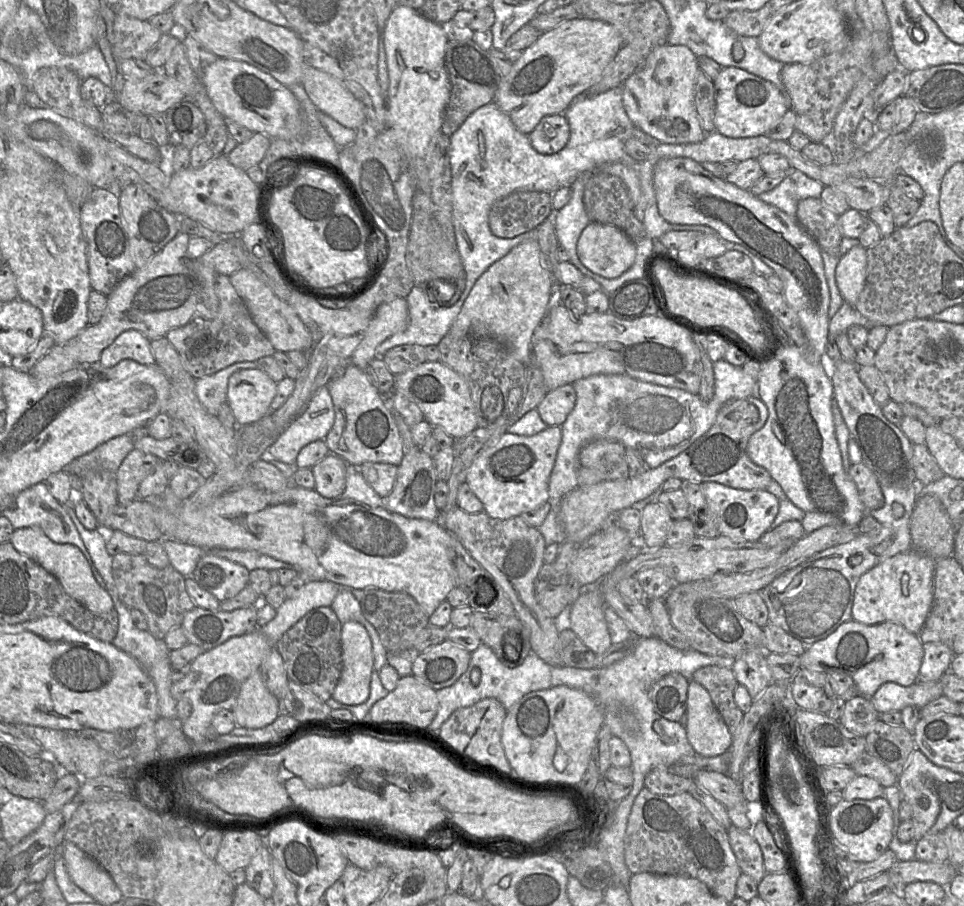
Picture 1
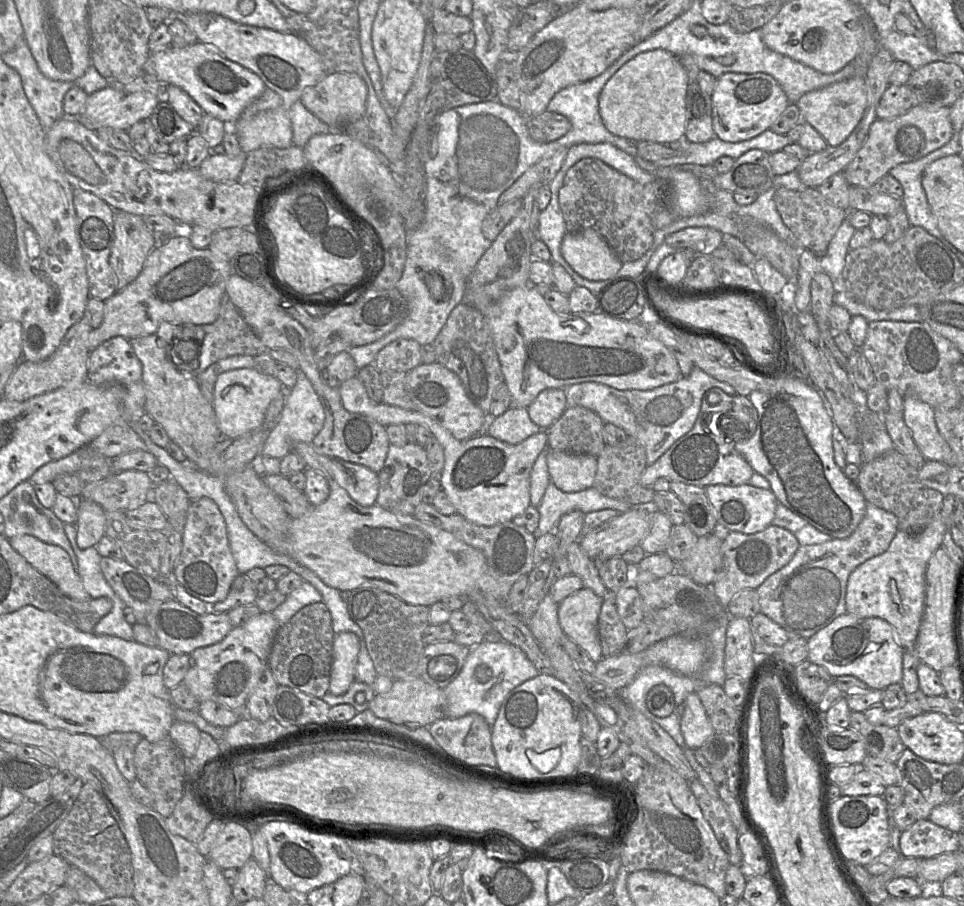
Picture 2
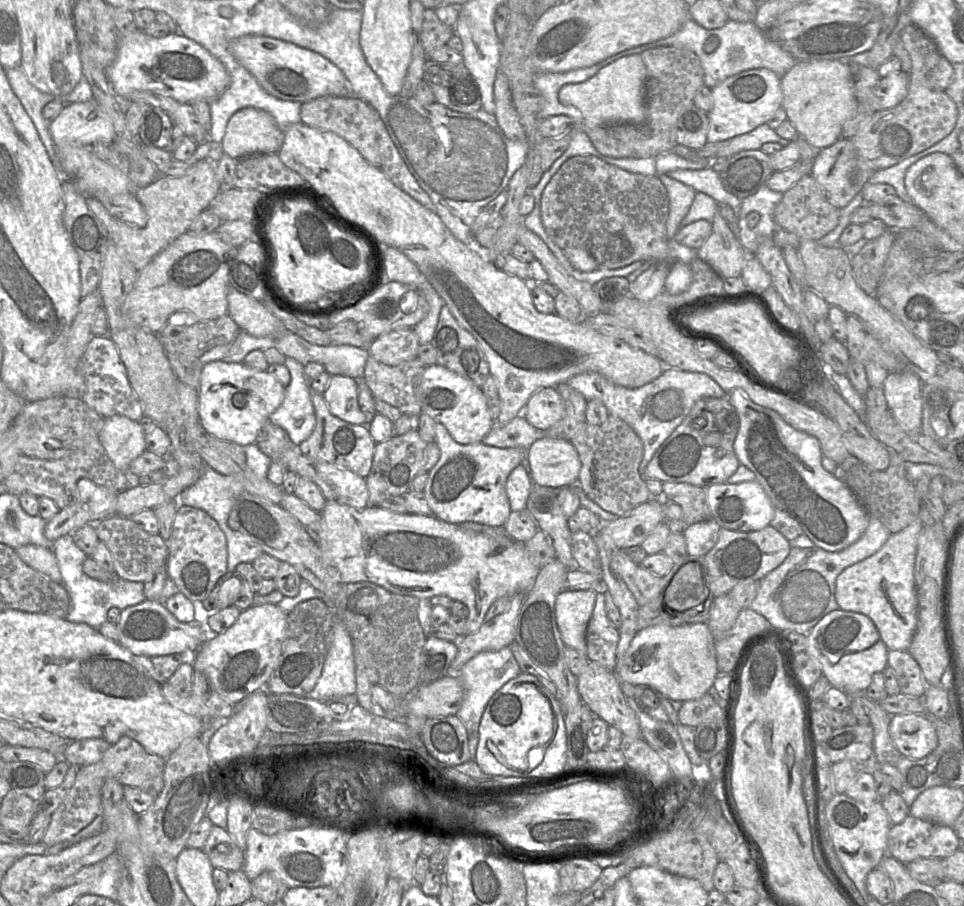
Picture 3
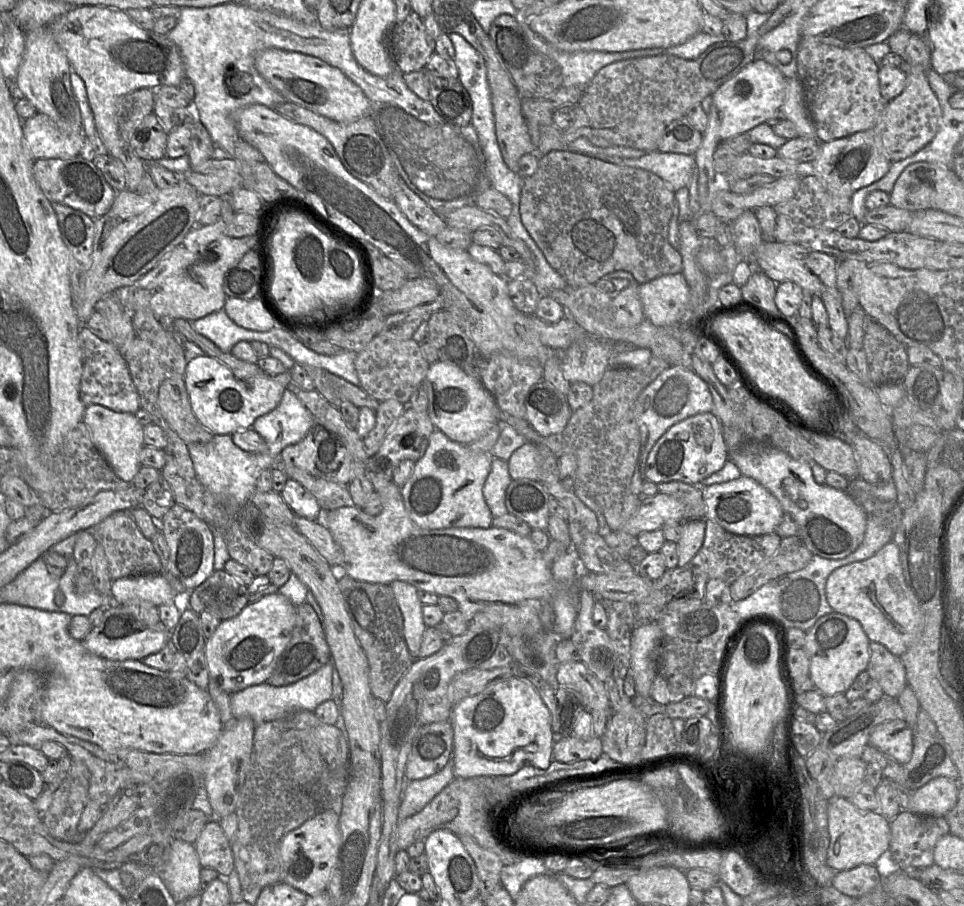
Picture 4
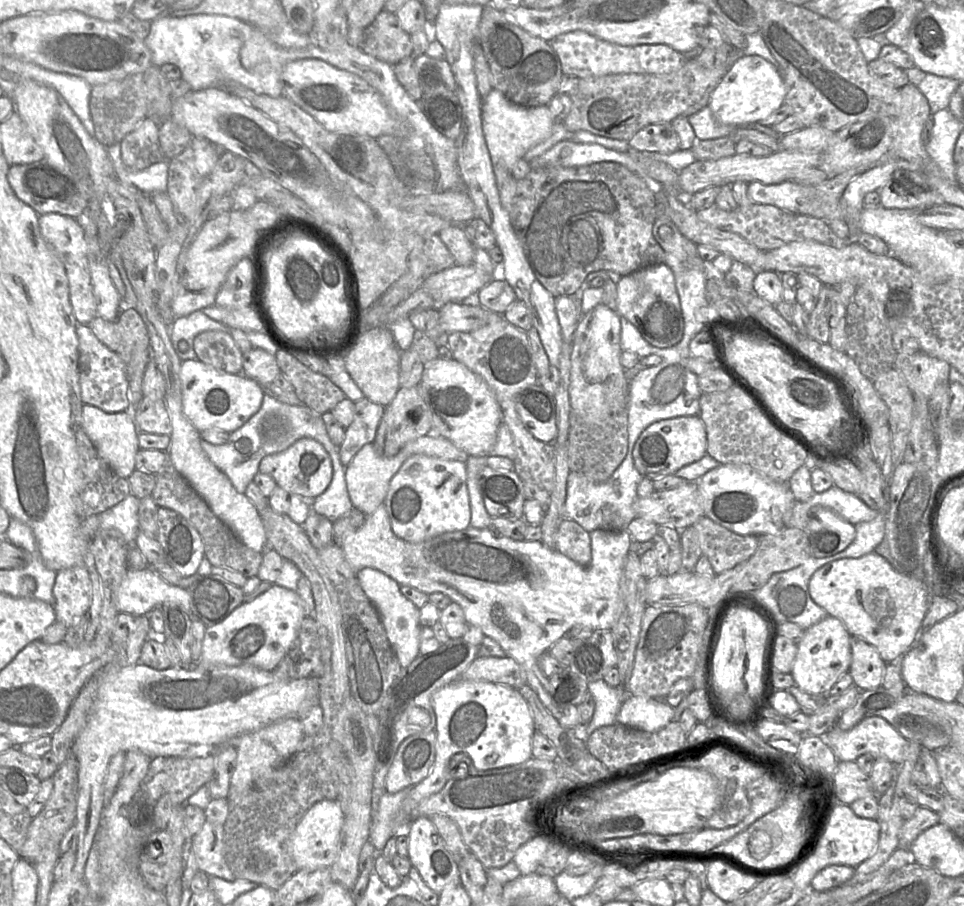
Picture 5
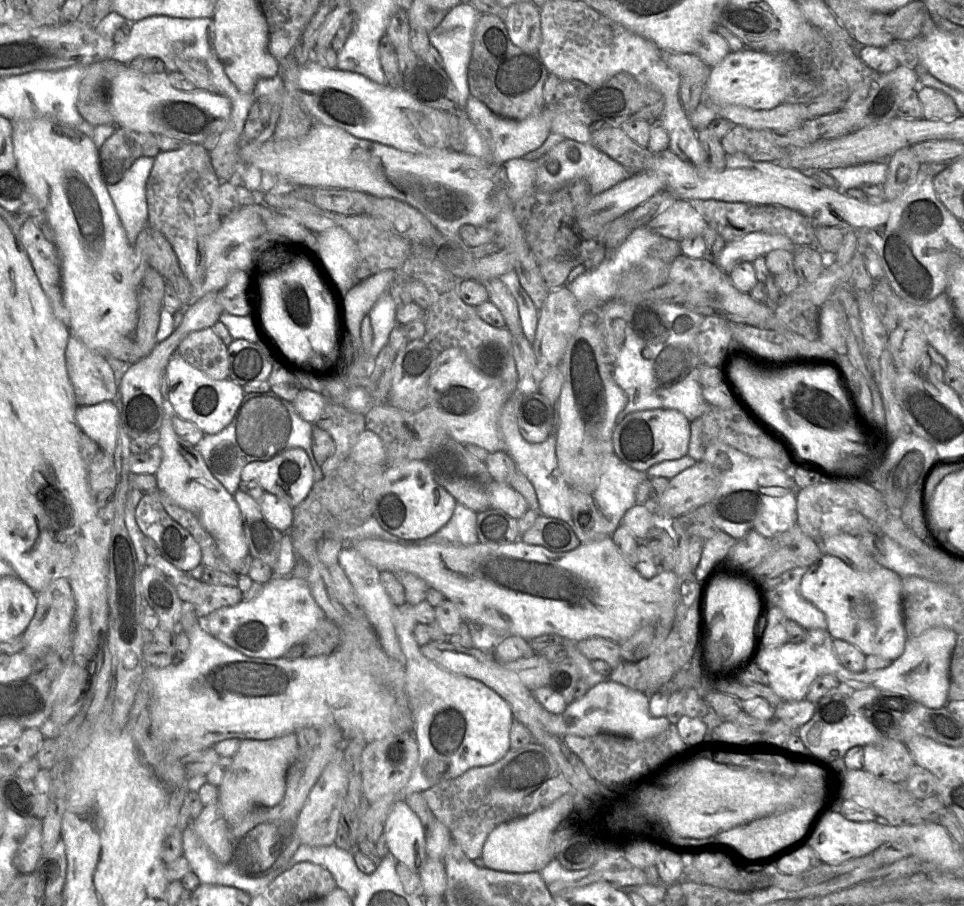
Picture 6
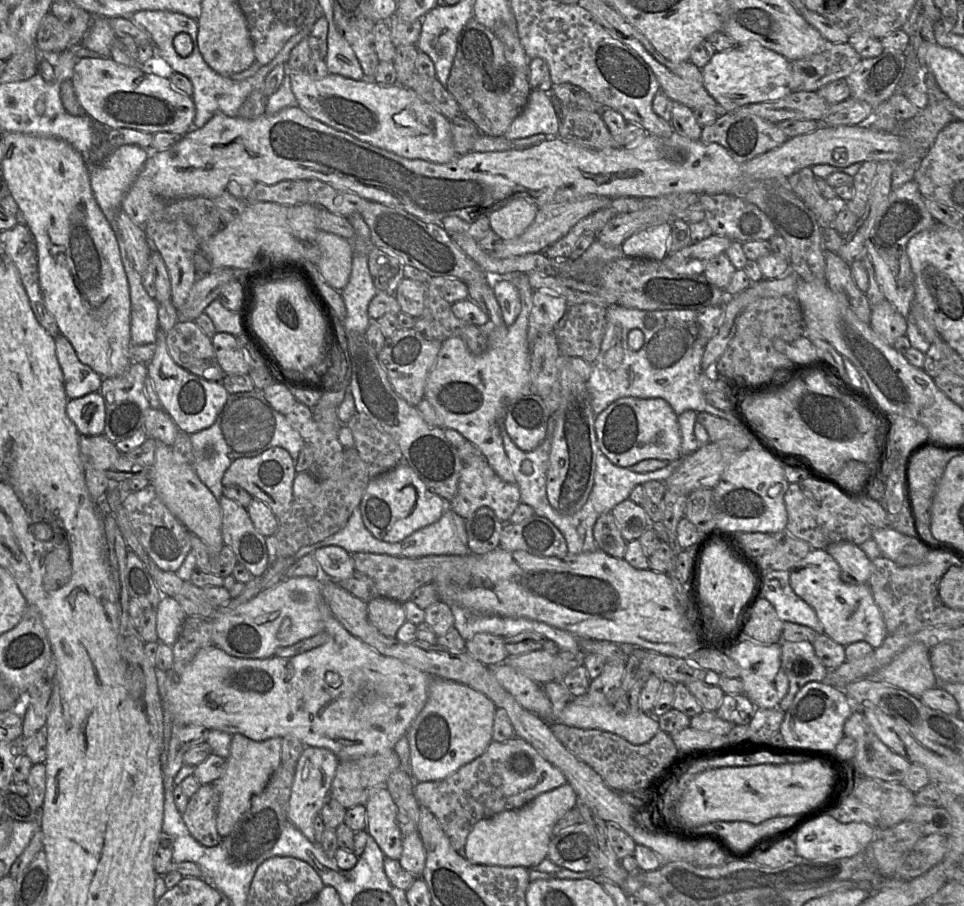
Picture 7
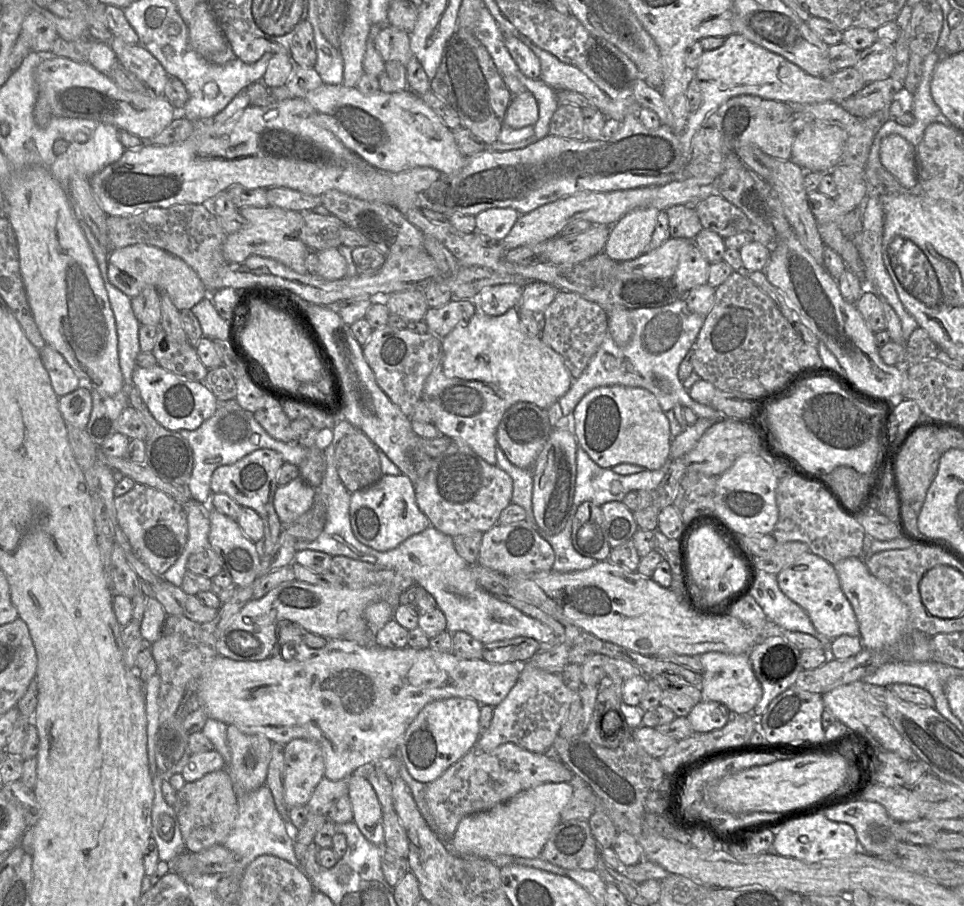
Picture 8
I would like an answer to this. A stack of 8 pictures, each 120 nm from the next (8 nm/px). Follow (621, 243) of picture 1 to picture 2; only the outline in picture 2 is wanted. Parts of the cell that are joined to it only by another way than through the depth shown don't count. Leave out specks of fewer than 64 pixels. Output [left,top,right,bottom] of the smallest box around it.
[562,228,623,281]

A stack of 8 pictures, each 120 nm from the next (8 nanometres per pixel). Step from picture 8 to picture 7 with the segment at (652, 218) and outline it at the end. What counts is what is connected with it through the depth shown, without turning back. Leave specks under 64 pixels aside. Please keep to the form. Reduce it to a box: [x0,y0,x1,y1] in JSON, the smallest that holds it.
[621,223,669,260]

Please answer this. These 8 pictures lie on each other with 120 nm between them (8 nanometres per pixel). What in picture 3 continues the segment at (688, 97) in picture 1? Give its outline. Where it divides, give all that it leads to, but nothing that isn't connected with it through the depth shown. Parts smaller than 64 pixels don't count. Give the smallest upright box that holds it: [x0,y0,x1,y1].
[559,54,647,128]

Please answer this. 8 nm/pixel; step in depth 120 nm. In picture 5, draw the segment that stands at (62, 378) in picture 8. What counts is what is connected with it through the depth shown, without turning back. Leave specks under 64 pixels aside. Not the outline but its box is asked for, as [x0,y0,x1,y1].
[78,324,129,412]

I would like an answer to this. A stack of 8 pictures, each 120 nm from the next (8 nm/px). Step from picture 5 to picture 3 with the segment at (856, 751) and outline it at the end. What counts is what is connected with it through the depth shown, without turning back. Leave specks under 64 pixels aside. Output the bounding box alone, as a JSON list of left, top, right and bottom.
[889,713,938,759]

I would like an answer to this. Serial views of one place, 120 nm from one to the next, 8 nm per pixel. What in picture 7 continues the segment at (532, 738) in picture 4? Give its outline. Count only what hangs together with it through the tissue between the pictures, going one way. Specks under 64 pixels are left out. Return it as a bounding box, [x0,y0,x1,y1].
[367,596,497,781]

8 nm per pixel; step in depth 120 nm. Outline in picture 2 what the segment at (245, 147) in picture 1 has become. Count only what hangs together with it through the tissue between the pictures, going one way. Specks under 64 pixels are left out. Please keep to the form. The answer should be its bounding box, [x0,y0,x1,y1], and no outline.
[197,154,246,183]

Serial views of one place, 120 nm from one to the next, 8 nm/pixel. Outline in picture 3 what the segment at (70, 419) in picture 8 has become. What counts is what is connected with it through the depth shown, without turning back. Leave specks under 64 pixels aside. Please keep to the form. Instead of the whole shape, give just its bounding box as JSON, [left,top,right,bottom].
[98,415,146,485]

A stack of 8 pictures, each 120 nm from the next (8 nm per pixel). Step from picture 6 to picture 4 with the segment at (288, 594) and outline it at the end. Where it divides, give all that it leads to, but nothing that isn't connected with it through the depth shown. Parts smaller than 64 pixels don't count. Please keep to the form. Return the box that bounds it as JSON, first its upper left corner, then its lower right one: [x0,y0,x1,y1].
[205,593,296,695]

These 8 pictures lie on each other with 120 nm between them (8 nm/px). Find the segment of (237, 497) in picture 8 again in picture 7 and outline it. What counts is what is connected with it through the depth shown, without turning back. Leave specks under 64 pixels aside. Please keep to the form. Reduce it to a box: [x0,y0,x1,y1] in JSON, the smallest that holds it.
[222,447,297,519]

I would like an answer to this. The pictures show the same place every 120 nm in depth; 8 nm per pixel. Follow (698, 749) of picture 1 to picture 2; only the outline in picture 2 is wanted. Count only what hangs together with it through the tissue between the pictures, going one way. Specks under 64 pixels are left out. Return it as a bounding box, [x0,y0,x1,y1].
[680,692,715,749]

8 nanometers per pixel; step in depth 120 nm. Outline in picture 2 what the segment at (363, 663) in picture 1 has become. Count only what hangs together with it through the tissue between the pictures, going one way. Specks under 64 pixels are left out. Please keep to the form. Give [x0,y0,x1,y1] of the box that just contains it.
[329,632,360,695]

